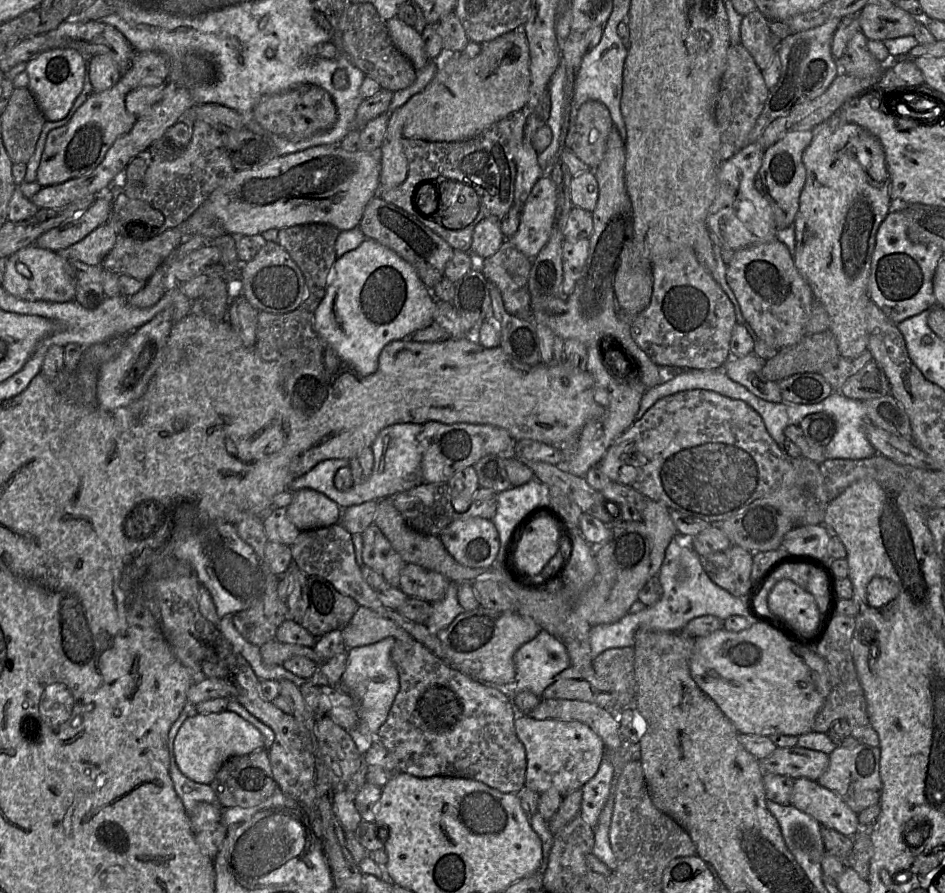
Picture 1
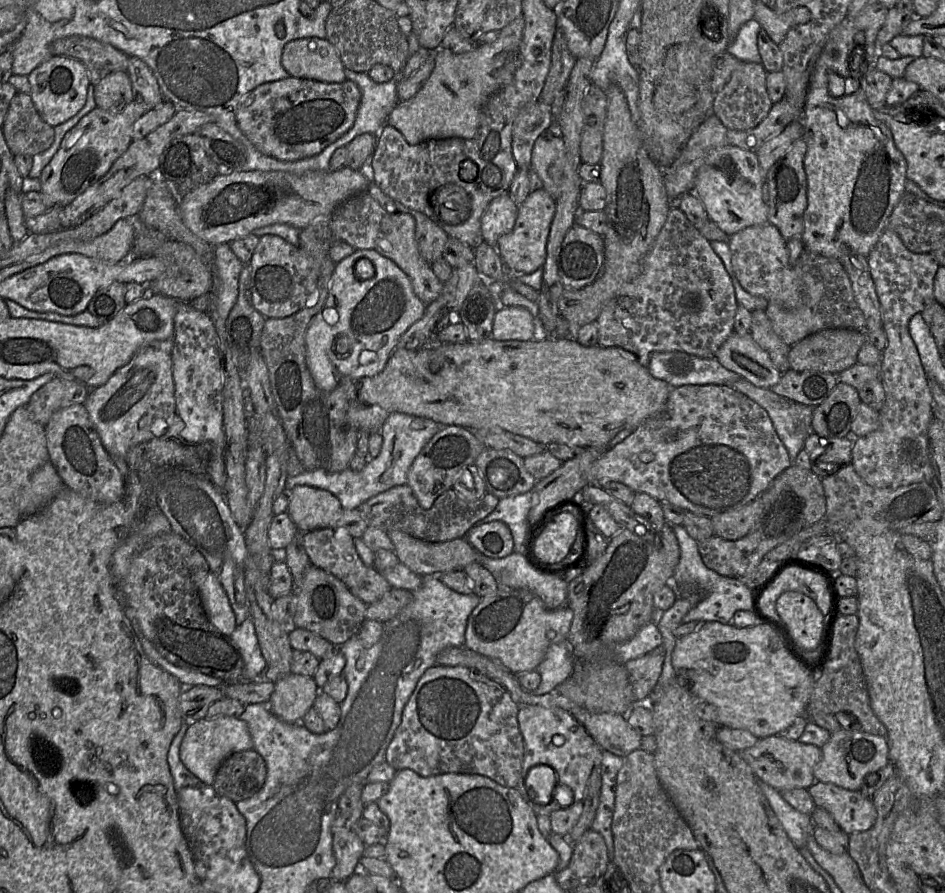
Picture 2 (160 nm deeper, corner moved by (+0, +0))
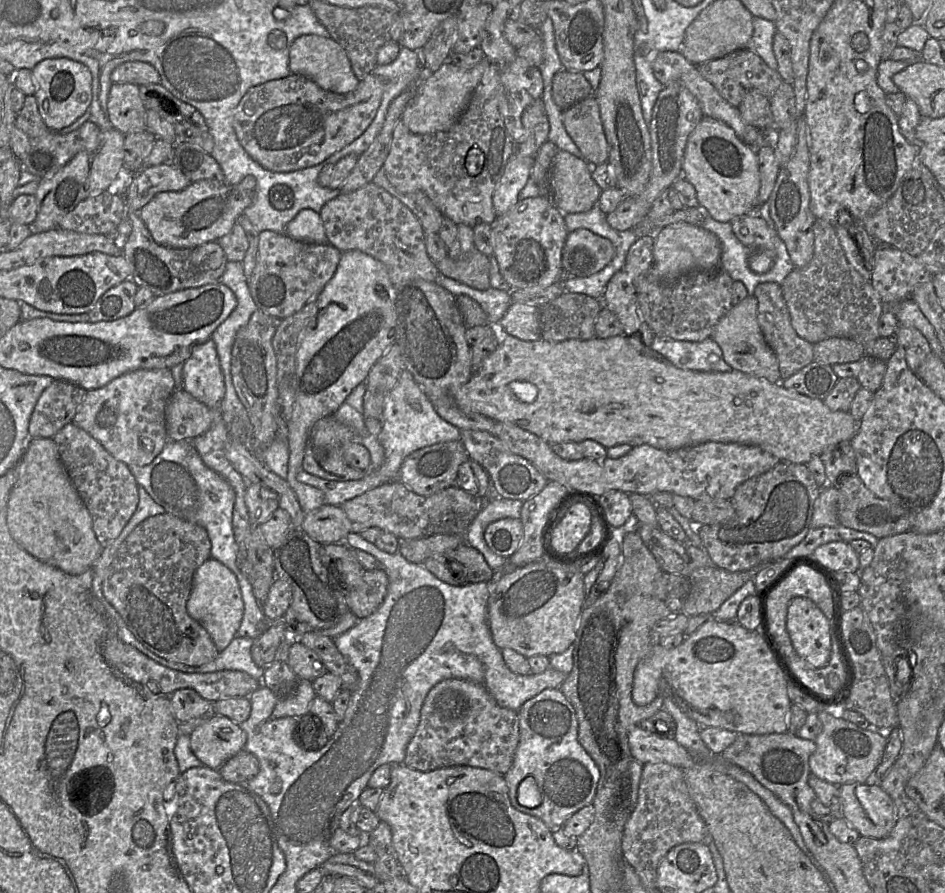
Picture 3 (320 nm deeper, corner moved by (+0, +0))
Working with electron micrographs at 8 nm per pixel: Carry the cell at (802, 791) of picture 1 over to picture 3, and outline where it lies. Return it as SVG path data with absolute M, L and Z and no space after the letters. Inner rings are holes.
M845 784L839 786L842 818L861 837L883 839L896 824L896 808L879 784Z

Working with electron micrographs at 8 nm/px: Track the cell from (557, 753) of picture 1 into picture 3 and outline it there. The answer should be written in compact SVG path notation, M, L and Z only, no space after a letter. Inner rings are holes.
M559 688L545 689L537 696L526 701L518 710L520 739L515 751L511 769L504 775L511 804L520 812L529 814L542 820L551 832L562 829L565 822L585 806L592 805L598 782L599 769L593 759L584 750L578 740L578 723L573 707ZM532 777L542 795L542 802L538 807L527 808L519 804L518 788L526 778Z

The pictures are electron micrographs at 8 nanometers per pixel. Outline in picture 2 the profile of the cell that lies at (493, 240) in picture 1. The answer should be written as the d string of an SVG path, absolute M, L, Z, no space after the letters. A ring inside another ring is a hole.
M504 193L494 198L481 217L483 242L496 246L498 239L510 232L515 224L518 206Z

